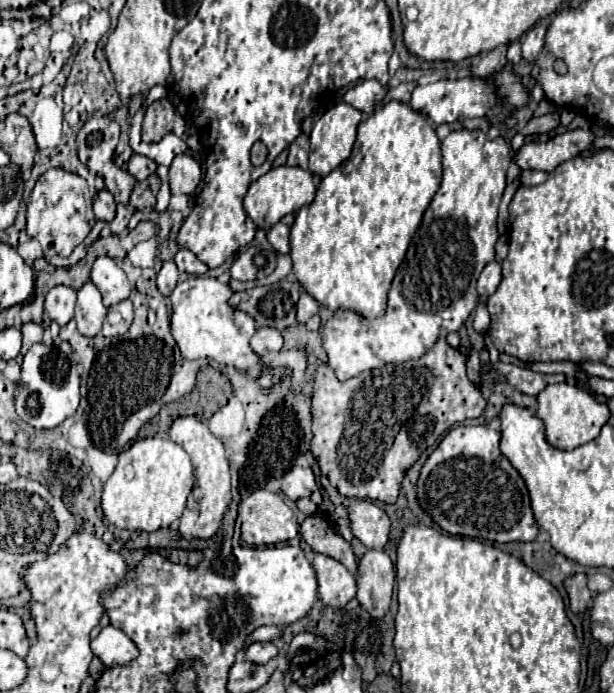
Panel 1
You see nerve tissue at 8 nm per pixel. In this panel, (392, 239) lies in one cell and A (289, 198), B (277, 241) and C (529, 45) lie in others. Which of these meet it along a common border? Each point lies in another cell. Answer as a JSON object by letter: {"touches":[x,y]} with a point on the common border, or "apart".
{"A":{"touches":[311,201]},"B":{"touches":[289,233]},"C":"apart"}

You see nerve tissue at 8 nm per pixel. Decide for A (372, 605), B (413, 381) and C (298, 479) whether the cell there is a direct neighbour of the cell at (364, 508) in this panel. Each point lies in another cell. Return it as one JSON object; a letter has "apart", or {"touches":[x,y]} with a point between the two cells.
{"A":{"touches":[375,549]},"B":{"touches":[360,499]},"C":"apart"}

